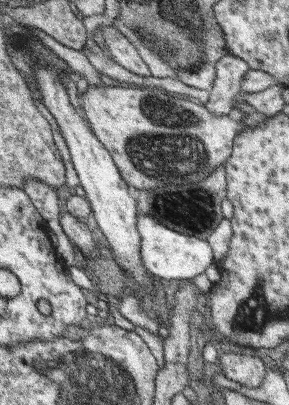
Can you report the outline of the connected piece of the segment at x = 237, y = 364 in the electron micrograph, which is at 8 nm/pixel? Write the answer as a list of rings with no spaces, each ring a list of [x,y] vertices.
[[[224,352],[217,360],[221,373],[237,384],[247,388],[259,386],[265,376],[265,367],[259,357],[235,352]]]

